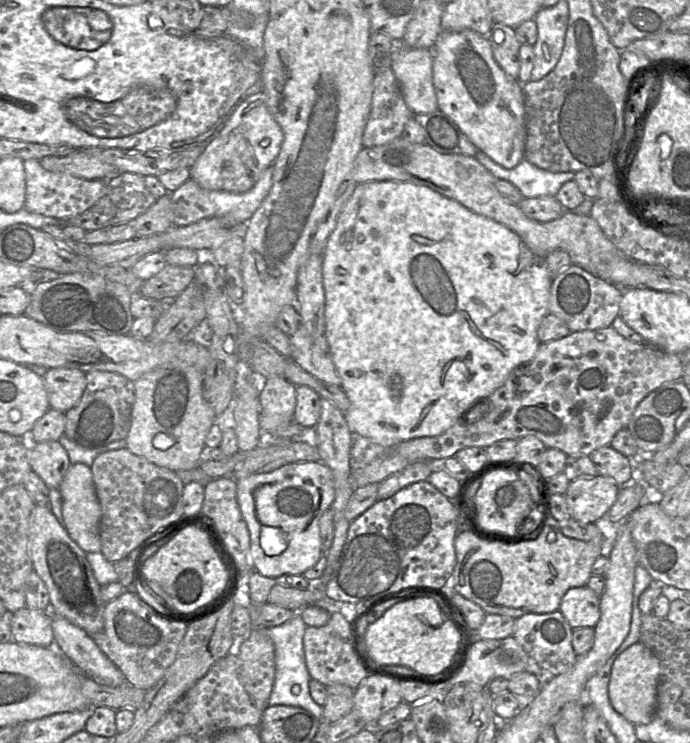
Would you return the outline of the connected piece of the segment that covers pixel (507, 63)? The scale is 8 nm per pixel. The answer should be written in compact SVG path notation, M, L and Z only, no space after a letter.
M494 23L487 34L493 56L502 70L518 81L520 71L519 41L515 28Z

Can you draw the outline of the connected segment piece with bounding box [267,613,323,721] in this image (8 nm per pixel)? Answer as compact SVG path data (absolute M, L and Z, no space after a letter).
M294 613L282 625L267 629L267 634L272 639L275 648L275 679L268 704L270 706L284 705L299 707L310 712L321 721L323 720L323 708L314 702L309 691L311 677L306 666L303 648L303 636L306 627L299 613Z

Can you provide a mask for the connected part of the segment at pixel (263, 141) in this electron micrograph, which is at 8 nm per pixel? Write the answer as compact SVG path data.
M253 93L239 103L217 136L203 149L190 168L190 178L208 190L247 192L262 172L273 165L283 140L284 133L268 108L265 93Z

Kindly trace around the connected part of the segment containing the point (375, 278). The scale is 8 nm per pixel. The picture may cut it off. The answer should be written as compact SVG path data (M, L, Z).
M396 181L357 184L327 239L322 278L325 292L325 337L336 371L342 380L341 387L350 400L349 410L344 413L345 420L354 436L366 437L386 448L410 439L442 434L456 422L463 420L464 414L477 402L488 398L502 386L515 368L529 362L540 346L537 331L542 319L549 313L552 285L545 257L532 252L507 227L470 211L429 187Z

